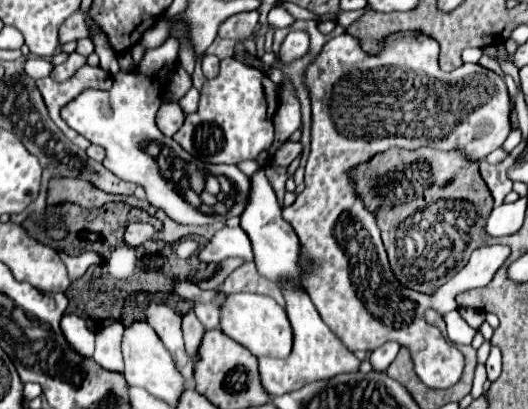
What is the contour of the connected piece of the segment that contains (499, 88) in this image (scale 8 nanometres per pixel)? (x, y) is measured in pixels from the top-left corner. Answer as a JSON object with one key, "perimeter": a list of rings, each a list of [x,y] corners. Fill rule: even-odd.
{"perimeter":[[[412,30],[386,36],[386,48],[382,48],[378,54],[368,54],[362,50],[360,40],[356,36],[348,36],[348,32],[332,38],[322,48],[314,64],[308,68],[306,80],[314,96],[314,148],[306,166],[306,188],[296,196],[292,206],[282,210],[282,216],[296,230],[304,256],[310,256],[312,262],[312,276],[306,276],[306,292],[318,308],[322,320],[340,338],[340,342],[350,352],[356,352],[376,350],[384,342],[396,340],[402,346],[410,346],[414,370],[426,386],[450,388],[462,376],[464,356],[458,348],[454,348],[452,342],[446,342],[434,326],[424,322],[424,312],[432,308],[444,315],[456,310],[457,295],[472,288],[486,286],[508,258],[510,248],[502,244],[480,246],[472,252],[468,264],[432,295],[414,290],[406,290],[402,294],[402,286],[392,274],[376,218],[360,204],[348,180],[350,168],[392,146],[408,150],[420,146],[432,146],[438,150],[458,148],[464,150],[470,158],[482,160],[504,144],[510,134],[512,112],[512,100],[504,78],[480,64],[464,64],[462,68],[446,74],[438,68],[438,52],[440,44],[432,36]]]}

